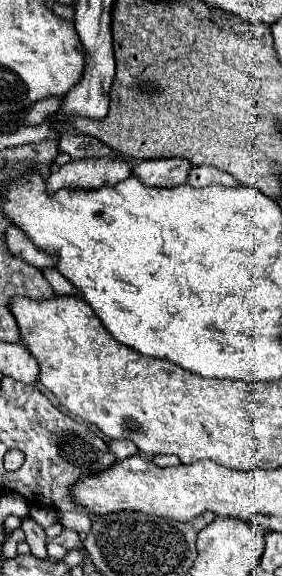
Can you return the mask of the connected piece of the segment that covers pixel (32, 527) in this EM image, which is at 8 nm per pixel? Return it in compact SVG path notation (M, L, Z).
M30 516L22 518L22 530L26 532L26 542L30 547L31 554L36 558L46 558L46 534L44 528L32 520Z

